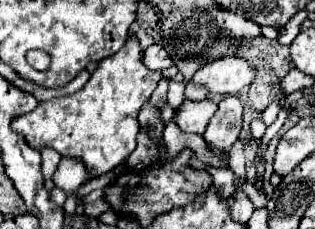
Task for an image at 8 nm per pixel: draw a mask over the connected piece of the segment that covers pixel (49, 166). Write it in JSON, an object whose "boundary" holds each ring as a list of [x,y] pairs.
{"boundary":[[[41,149],[39,153],[41,153],[41,157],[43,157],[43,165],[41,165],[43,177],[45,177],[45,179],[51,179],[53,171],[57,169],[57,163],[59,163],[61,155],[59,155],[55,149]]]}

